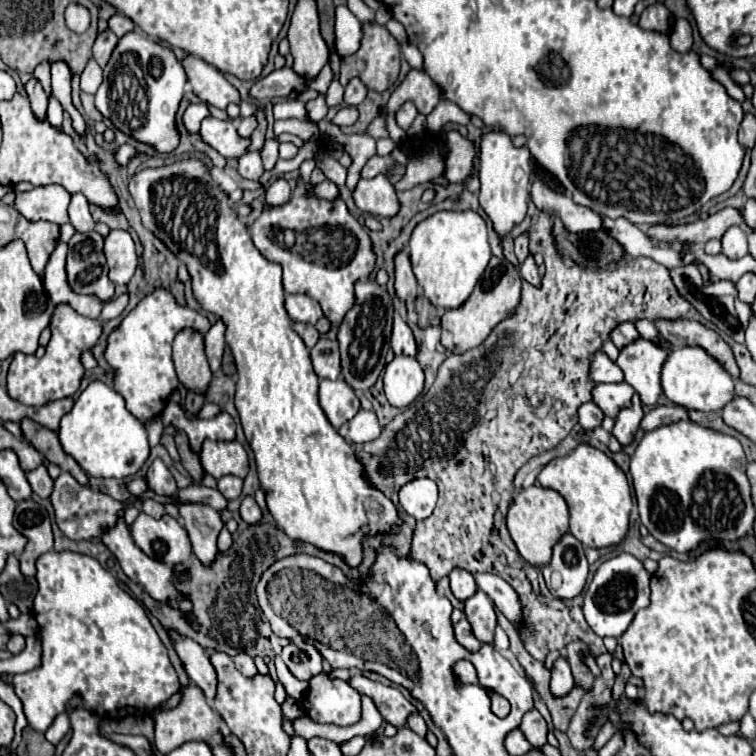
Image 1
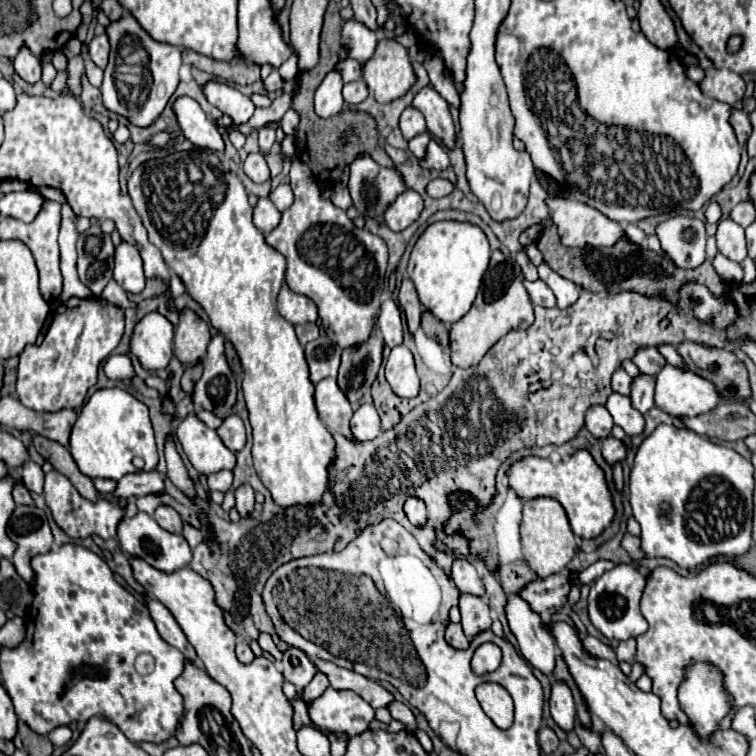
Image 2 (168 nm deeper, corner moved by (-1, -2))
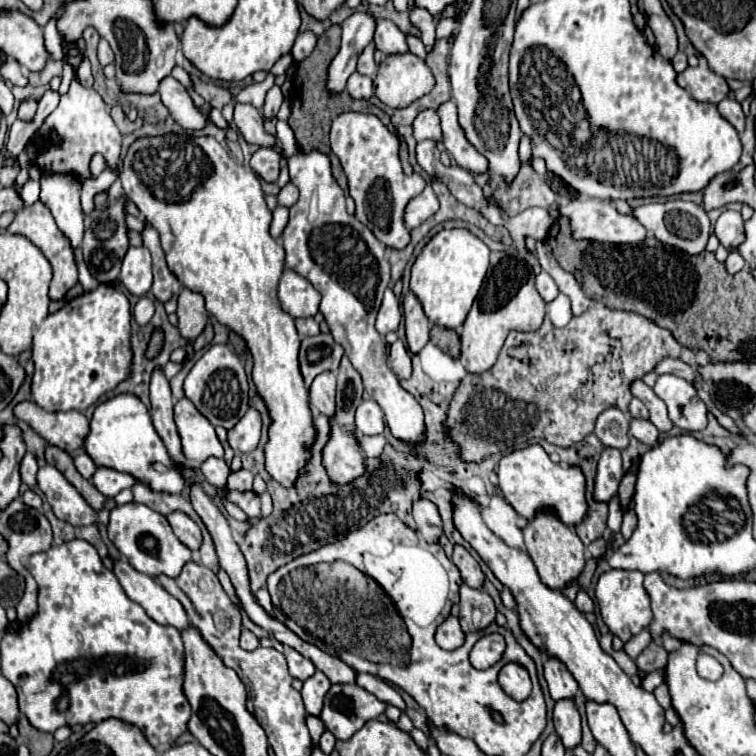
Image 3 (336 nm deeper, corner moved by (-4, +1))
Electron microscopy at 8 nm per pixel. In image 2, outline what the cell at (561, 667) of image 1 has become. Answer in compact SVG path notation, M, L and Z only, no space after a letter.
M554 682L554 684L552 684L550 714L552 714L554 722L556 722L564 732L570 732L570 730L574 728L574 722L576 722L574 698L572 698L570 688L568 688L566 684L562 684L562 682Z

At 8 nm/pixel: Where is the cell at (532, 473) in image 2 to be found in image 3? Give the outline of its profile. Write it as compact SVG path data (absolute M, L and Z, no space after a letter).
M531 445L505 455L497 465L499 489L511 507L525 519L531 519L539 507L555 509L565 525L579 525L589 511L585 499L585 475L579 465L559 465L549 459L541 445Z

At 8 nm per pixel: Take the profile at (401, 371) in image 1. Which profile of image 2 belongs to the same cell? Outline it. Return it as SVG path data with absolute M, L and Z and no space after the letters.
M394 346L386 360L386 380L400 398L414 398L420 390L420 380L414 368L412 352L406 346Z

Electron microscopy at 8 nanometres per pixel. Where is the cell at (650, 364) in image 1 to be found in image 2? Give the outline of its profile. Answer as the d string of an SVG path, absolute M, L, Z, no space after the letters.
M646 374L634 378L630 400L638 412L646 414L654 406L654 378Z

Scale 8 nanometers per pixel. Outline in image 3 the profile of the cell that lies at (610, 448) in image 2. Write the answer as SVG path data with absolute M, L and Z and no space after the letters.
M607 447L601 453L601 459L599 459L599 465L597 465L595 499L597 501L609 501L617 493L621 477L623 477L621 453L619 453L619 449L609 449Z

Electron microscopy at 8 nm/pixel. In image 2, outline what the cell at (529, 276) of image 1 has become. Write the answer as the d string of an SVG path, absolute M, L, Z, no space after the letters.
M526 280L524 286L526 286L526 290L528 290L528 294L530 294L530 298L532 298L534 304L544 306L544 308L554 308L556 306L554 292L542 280L536 280L536 282L528 282Z

